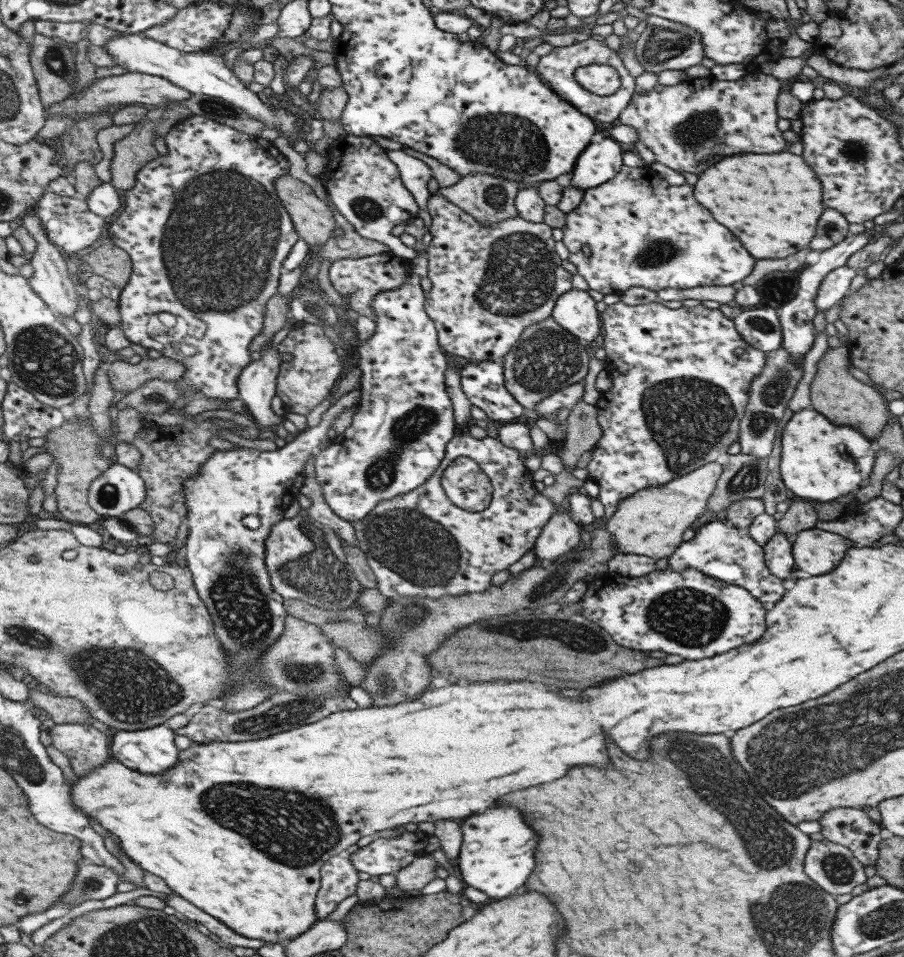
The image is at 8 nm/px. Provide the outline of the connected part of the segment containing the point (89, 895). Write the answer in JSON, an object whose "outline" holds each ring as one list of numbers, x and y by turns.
{"outline":[[87,860,80,862,79,873,75,878,74,886,57,905,43,914,33,914,33,916,22,918,16,927,30,936,41,926,69,914,71,908,83,904,86,900,105,900,118,892,117,887,120,880,117,872,105,866,97,866]]}

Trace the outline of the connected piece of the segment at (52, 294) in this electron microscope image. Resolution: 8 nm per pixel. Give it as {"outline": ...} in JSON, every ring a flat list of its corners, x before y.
{"outline":[[35,209,29,210,22,217,23,226,34,237,37,242,37,249,31,255,30,263,34,268,34,273,30,279,31,286,37,291,37,294,50,306,51,310,58,316,72,317,77,310,77,270,65,262,65,254,61,248,48,239,47,231,41,222]]}

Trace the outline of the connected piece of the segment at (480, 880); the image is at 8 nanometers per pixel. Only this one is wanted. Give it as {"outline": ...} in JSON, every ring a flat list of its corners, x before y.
{"outline":[[499,806,485,810,483,814,466,817,459,822,462,840,455,869,458,870,464,886,483,892,489,900,503,899,513,890,523,886,533,870,533,848,535,832,521,822,515,808]]}

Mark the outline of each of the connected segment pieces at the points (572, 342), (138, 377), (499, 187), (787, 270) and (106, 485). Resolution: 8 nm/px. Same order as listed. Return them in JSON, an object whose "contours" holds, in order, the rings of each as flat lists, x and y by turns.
{"contours":[[[551,316,531,323,505,354,502,364,503,386,525,410,534,410,540,400,580,382,587,374,587,342,560,327]],[[131,344,131,348,141,358,138,364,128,364,126,360,119,358,105,367,105,371,109,371,107,374,111,385,119,396,136,390,152,379,175,382,185,372,181,363,167,356,161,355,156,360,150,360,147,358,147,350,142,346]],[[471,173,460,178,450,187,439,187,435,190,434,195,441,195,447,199,447,202,470,214,479,224,488,226,488,224,494,224,494,222,518,216,514,198,519,188,521,186,518,182,511,182,500,176]],[[805,248,783,260,757,260,753,270,739,283,742,286,754,287,760,298,758,307,771,307,777,310,795,296,798,289,798,274,805,266,803,261,807,252,809,250]],[[117,462,94,480,91,486,91,508,103,518,120,518,128,510,138,508,143,499,145,499,143,479,136,470]]]}

